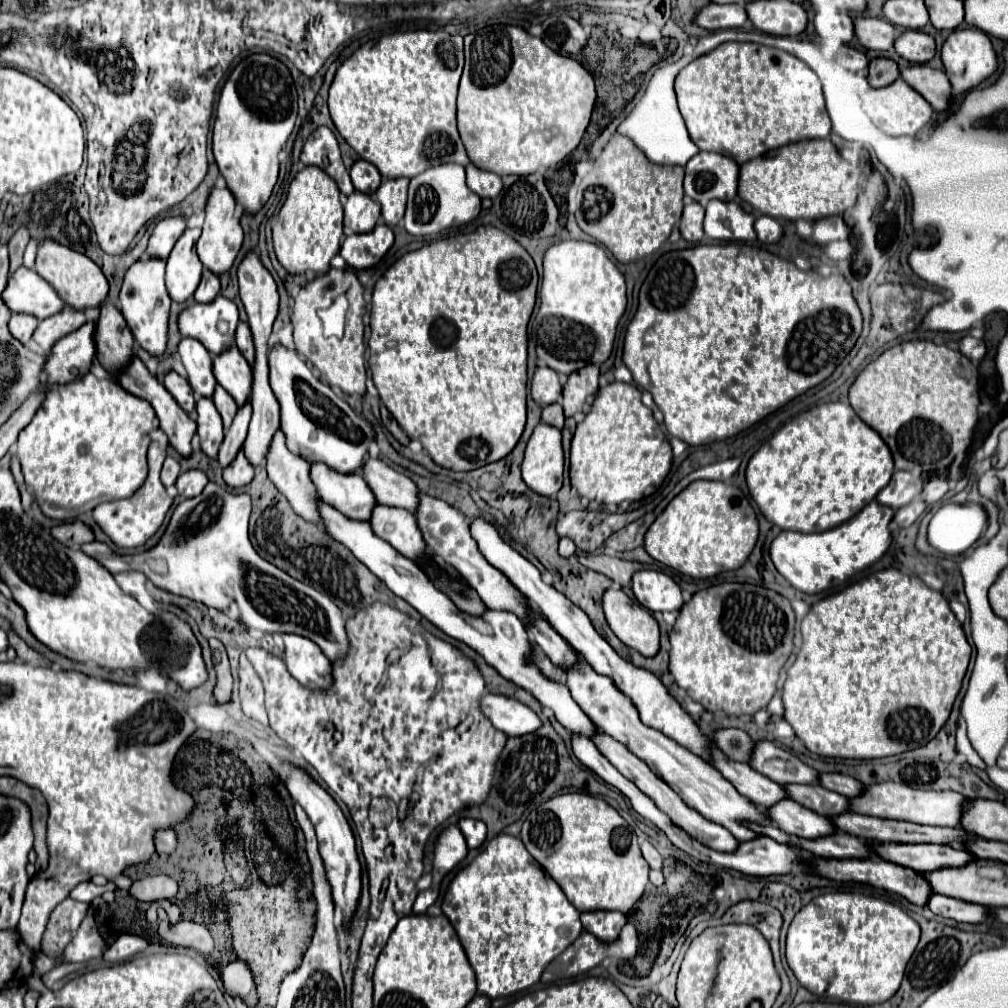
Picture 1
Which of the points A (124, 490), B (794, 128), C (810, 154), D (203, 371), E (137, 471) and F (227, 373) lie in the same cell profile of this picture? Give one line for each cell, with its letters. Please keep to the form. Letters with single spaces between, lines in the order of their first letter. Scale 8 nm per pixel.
A E
B
C
D
F

